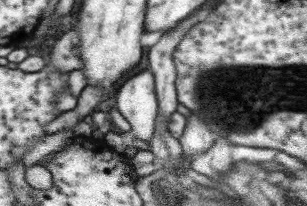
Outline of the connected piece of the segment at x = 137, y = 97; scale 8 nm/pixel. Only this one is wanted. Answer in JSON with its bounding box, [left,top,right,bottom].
[113,69,159,144]

